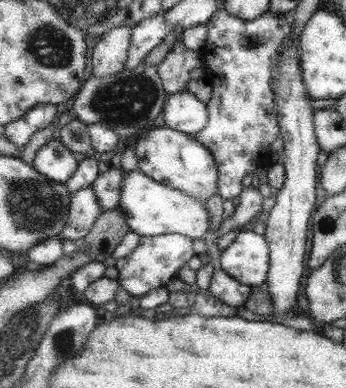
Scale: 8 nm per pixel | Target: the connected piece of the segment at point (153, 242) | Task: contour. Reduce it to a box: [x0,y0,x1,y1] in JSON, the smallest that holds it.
[117,233,196,296]

